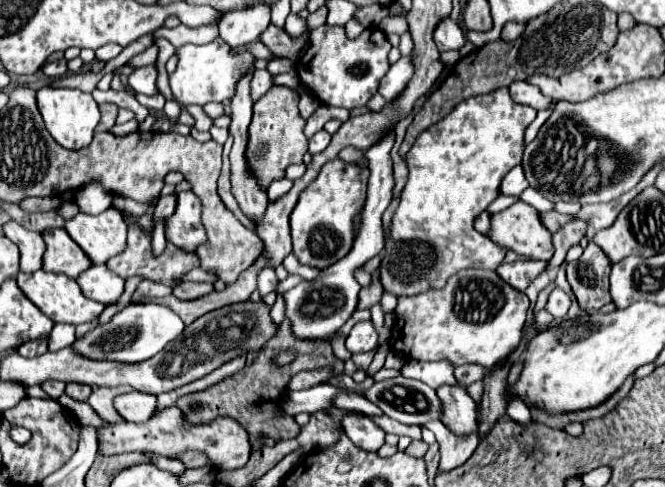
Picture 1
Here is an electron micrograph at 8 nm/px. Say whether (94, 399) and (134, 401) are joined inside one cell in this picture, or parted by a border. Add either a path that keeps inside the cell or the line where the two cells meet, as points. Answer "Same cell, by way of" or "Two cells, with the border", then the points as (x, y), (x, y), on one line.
Two cells, with the border (124, 421), (124, 418), (120, 417), (120, 414), (117, 412), (114, 401), (117, 396), (134, 390)

